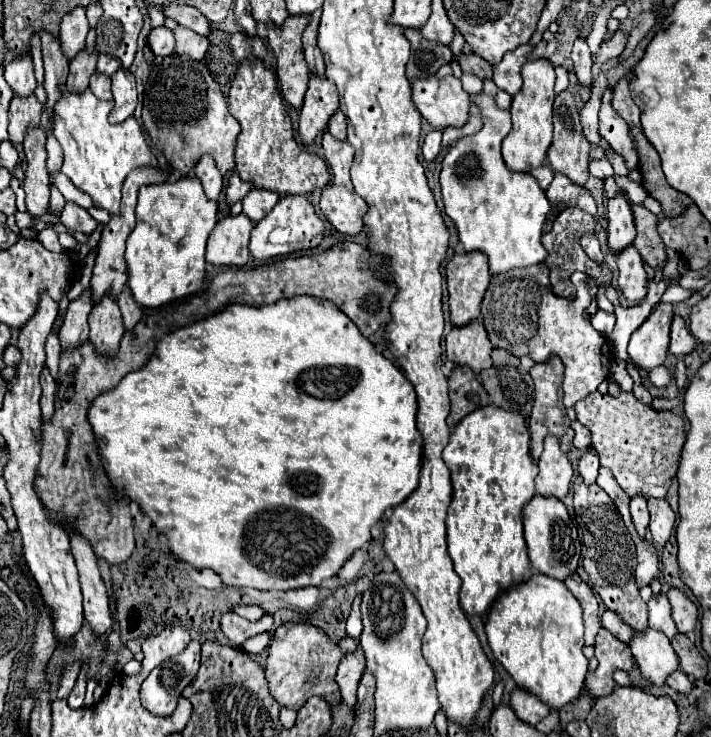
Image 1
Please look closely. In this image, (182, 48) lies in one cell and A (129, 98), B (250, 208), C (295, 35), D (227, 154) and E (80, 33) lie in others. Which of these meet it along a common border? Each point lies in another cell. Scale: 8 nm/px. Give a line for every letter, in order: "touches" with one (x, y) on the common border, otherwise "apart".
A: apart
B: apart
C: apart
D: touches (189, 57)
E: apart

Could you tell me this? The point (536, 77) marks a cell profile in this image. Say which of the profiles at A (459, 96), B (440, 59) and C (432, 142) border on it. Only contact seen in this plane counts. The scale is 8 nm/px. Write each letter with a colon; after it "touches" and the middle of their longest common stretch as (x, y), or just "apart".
A: apart
B: apart
C: apart

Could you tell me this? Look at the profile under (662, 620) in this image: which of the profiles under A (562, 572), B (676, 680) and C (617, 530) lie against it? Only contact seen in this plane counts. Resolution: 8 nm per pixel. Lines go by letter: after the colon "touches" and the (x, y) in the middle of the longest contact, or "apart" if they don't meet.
A: apart
B: apart
C: touches (648, 615)

